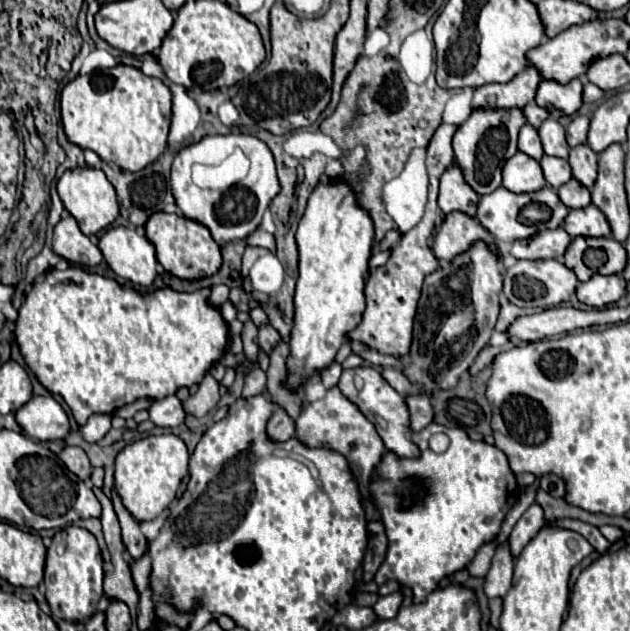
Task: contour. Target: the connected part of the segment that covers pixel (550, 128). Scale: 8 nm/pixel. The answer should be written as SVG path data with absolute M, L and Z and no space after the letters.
M549 117L549 119L543 121L543 125L541 125L537 131L539 131L541 143L543 143L543 151L545 151L547 155L567 159L569 145L567 145L567 141L565 141L565 129L561 127L559 121L555 121L555 119Z

